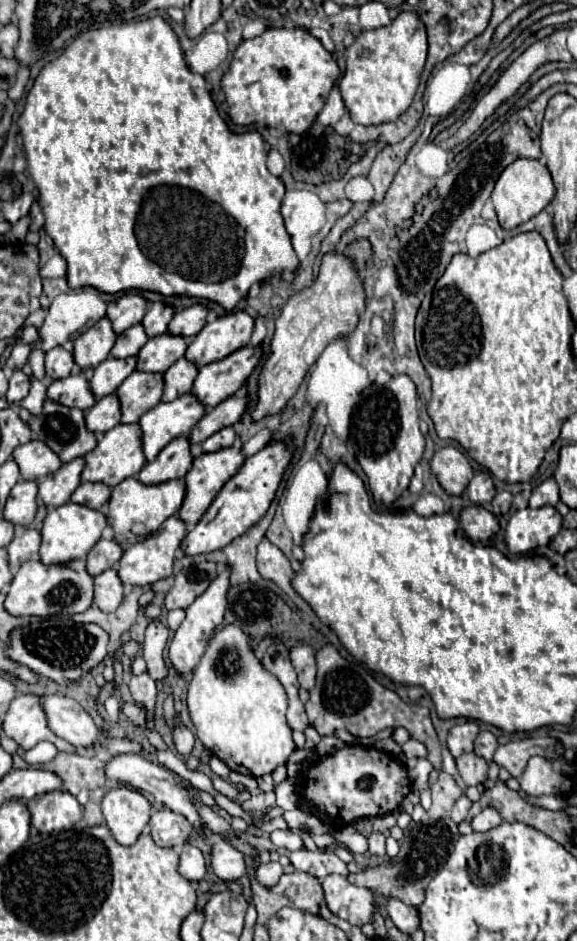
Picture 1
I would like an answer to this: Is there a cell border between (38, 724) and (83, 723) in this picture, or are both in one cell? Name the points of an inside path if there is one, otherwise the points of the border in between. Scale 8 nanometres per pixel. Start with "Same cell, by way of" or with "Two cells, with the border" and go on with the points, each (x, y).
Two cells, with the border (42, 695), (44, 711), (47, 713), (48, 718), (48, 727), (50, 727), (50, 729), (59, 738), (69, 741), (74, 747), (84, 748), (85, 750)

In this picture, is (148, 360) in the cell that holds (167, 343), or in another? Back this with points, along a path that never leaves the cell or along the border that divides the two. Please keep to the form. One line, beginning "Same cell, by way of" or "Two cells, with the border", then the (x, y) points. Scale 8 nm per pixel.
Same cell, by way of (161, 356), (159, 364)

